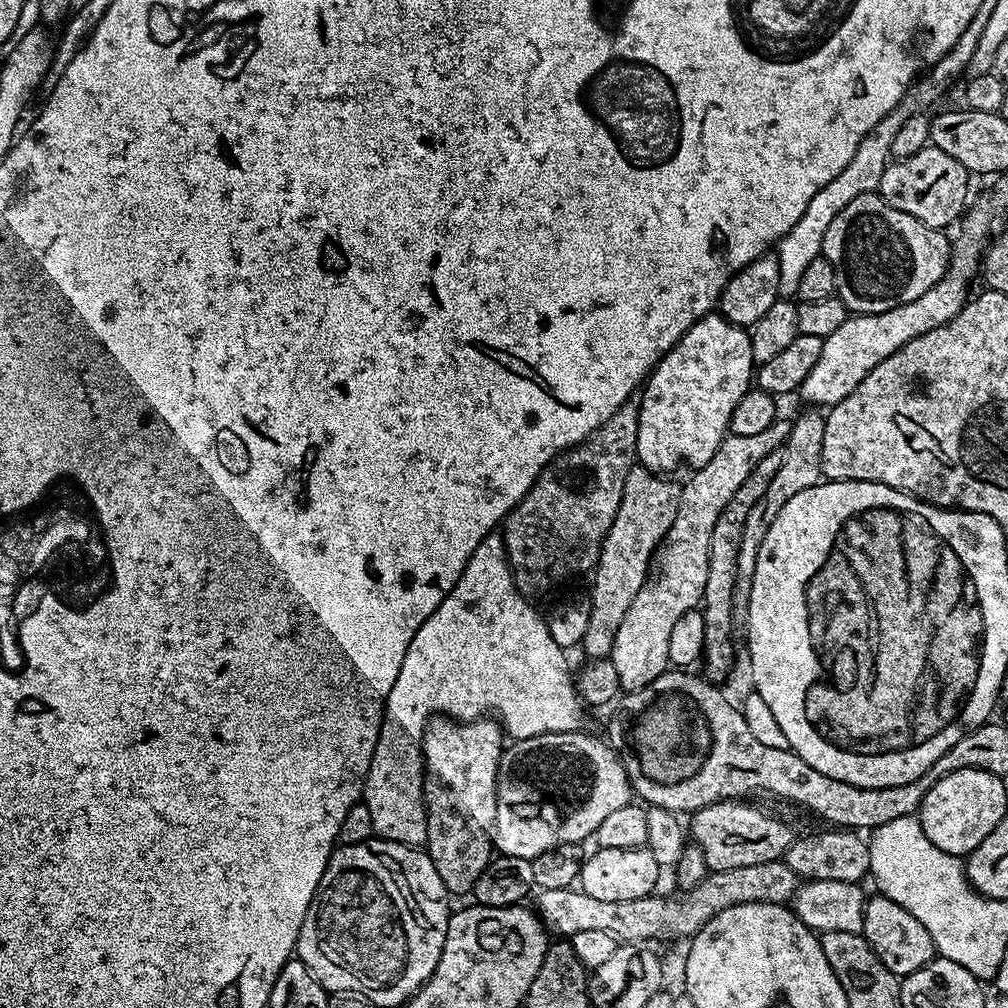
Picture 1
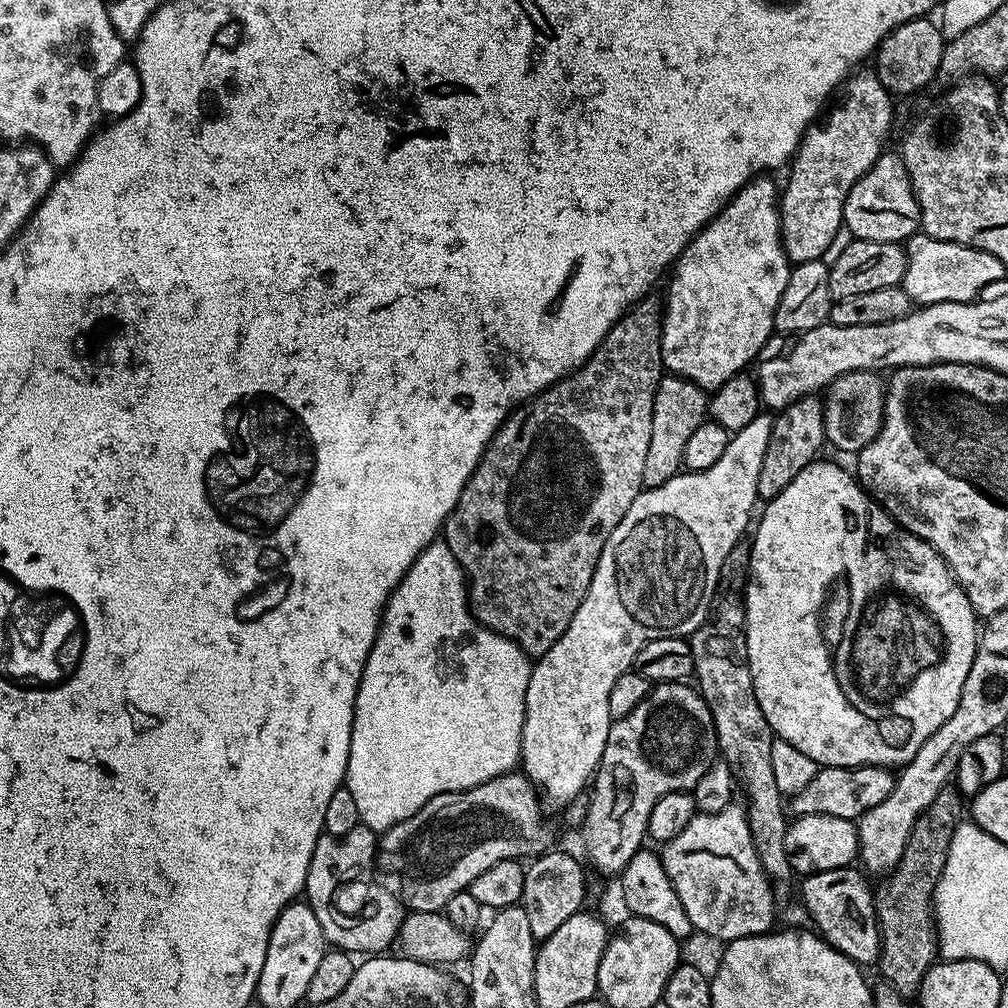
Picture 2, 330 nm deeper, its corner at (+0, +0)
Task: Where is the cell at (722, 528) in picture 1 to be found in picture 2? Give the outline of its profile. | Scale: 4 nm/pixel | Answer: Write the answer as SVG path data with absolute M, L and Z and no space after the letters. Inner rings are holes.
M819 395L803 396L790 406L779 409L775 413L770 443L766 445L766 454L762 458L762 471L758 473L757 497L761 501L773 500L806 466L821 455L820 447L825 447L824 439L824 406Z

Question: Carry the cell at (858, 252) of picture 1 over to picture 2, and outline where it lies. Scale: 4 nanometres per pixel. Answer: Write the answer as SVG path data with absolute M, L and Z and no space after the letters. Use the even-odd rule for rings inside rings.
M923 234L909 236L906 241L906 251L908 257L902 287L904 293L916 306L975 300L983 293L986 286L1005 279L1006 276L1006 266L998 262L994 254L986 254L986 250L946 242L933 236Z

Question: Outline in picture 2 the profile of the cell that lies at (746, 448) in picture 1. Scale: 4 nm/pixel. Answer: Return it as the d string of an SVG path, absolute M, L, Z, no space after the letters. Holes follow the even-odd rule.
M875 371L843 372L829 384L822 396L824 406L824 439L840 452L859 454L874 439L884 417L883 379L879 380Z

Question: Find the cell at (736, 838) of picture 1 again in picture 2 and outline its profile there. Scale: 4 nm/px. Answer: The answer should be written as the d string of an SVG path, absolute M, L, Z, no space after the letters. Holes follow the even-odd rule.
M866 766L865 768L826 768L821 767L814 778L799 792L791 797L790 812L793 817L810 814L826 814L834 818L846 818L859 821L864 813L869 812L878 802L886 802L890 798L890 790L894 790L896 776L891 768Z

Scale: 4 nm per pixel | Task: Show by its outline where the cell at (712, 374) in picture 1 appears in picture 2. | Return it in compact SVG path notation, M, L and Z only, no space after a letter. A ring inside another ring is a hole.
M757 178L749 180L735 196L729 200L728 205L719 212L708 225L703 228L698 235L692 239L684 248L684 252L677 258L674 267L671 269L670 277L672 281L668 284L668 301L665 299L662 304L662 323L660 325L660 353L664 359L664 368L671 375L684 376L687 380L692 380L700 388L714 390L722 386L730 378L741 375L744 368L755 361L756 355L762 350L762 346L774 334L776 323L774 314L778 310L778 302L782 298L782 290L786 290L788 273L790 271L790 261L784 247L780 241L780 209L778 207L778 184L772 178Z

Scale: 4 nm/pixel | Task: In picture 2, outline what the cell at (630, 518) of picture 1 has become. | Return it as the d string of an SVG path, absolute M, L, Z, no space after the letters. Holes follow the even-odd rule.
M661 375L654 394L654 410L650 426L650 450L646 450L646 467L642 470L644 488L657 488L662 482L679 476L684 468L686 438L702 426L708 416L709 393L684 376Z

